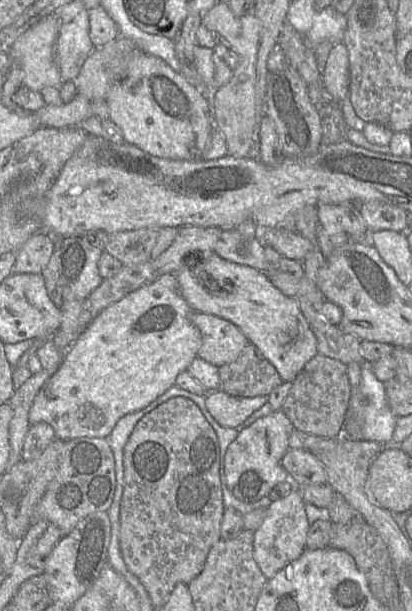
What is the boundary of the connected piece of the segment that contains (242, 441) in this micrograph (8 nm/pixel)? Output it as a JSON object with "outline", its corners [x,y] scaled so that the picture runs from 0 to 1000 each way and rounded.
{"outline":[[[684,671],[626,684],[607,697],[580,707],[556,728],[546,746],[546,776],[558,805],[597,823],[614,823],[650,812],[658,800],[701,784],[684,763],[684,751],[701,735],[701,714],[716,702]]]}

